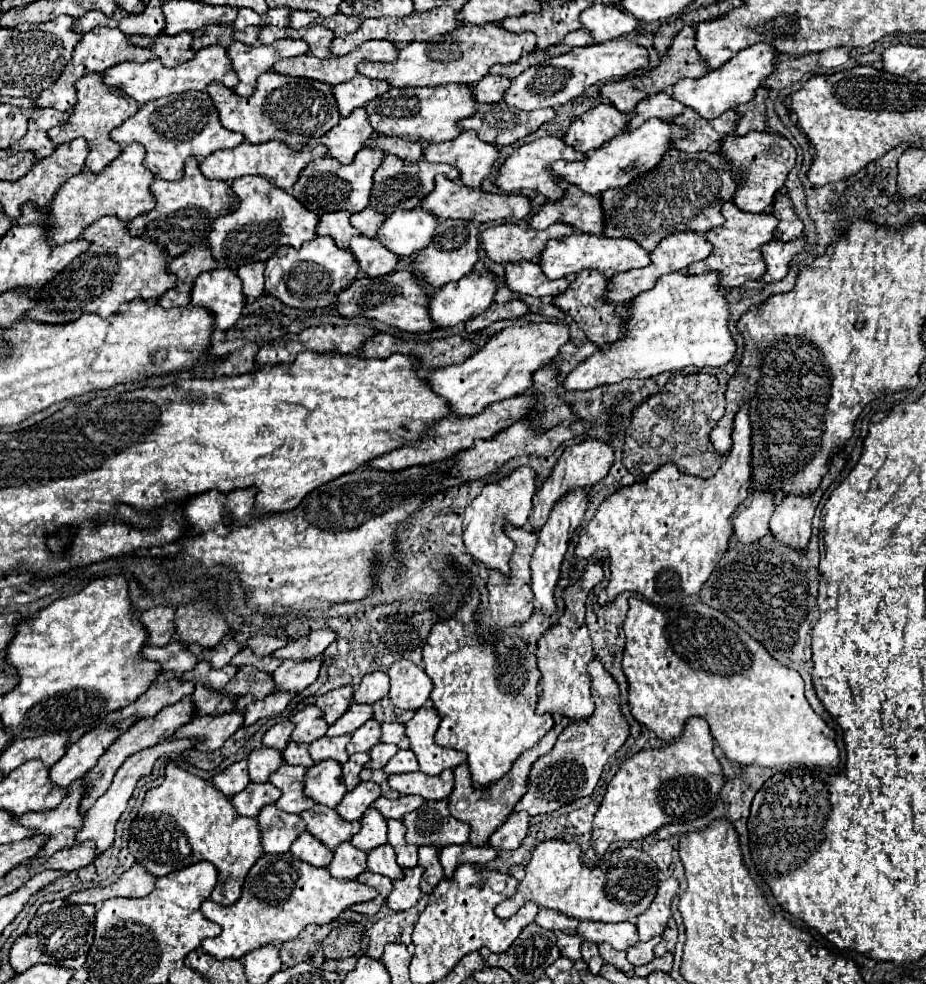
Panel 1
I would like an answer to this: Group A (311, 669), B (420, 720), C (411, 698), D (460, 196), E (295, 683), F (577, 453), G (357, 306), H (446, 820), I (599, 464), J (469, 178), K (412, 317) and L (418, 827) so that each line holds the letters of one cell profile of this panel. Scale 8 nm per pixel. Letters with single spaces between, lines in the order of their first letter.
A E
B
C
D
F I
G K
H L
J

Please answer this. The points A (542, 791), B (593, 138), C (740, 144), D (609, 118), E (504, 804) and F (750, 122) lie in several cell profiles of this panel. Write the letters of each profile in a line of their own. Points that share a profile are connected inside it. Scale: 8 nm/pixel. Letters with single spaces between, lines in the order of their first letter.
A
B D
C
E
F

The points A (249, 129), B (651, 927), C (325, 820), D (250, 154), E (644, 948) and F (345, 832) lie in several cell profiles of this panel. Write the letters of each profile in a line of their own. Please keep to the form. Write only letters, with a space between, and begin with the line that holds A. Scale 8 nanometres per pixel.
A
B
C F
D
E

